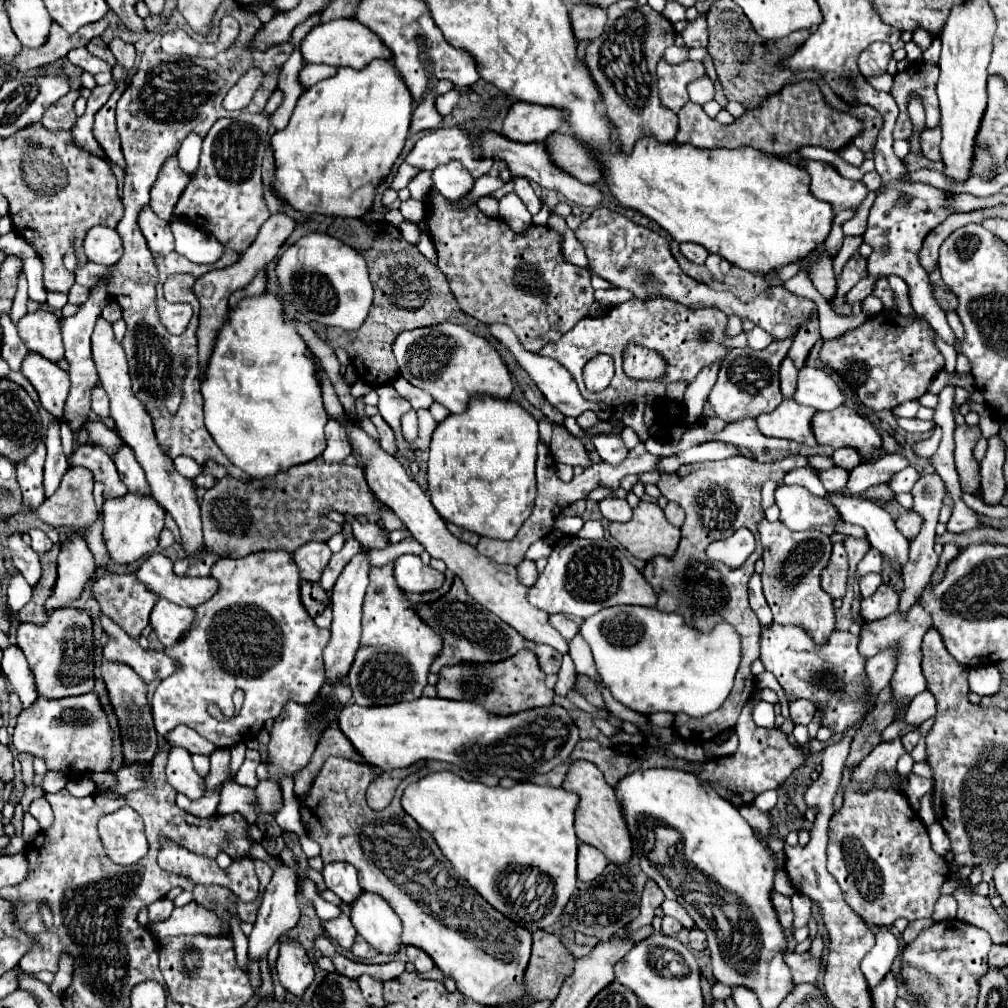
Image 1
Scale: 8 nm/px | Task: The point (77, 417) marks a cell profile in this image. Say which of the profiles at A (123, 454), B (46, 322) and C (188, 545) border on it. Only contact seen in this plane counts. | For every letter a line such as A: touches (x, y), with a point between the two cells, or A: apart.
A: apart
B: touches (62, 339)
C: touches (90, 349)

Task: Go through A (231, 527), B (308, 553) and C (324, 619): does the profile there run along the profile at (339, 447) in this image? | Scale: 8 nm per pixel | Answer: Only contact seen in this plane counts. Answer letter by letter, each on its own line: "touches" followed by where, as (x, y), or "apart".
A: touches (330, 462)
B: apart
C: apart

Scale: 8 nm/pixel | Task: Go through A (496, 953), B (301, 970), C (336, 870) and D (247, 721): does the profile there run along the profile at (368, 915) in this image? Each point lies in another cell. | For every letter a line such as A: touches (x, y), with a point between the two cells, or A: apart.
A: touches (391, 909)
B: apart
C: touches (356, 897)
D: apart

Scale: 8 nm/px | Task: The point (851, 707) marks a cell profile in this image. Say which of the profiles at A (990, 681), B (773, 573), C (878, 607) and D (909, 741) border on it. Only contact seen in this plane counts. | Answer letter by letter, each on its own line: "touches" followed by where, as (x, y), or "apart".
A: apart
B: touches (805, 632)
C: apart
D: apart

